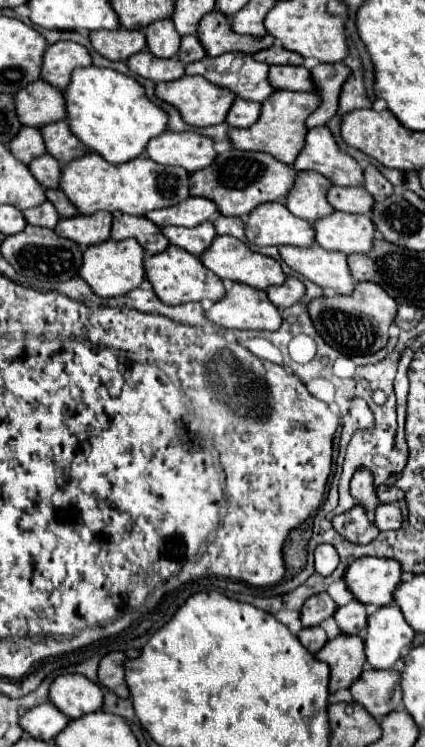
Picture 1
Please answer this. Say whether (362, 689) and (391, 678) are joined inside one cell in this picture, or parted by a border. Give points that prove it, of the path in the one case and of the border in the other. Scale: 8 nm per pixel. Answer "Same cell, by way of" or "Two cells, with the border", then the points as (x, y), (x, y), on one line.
Same cell, by way of (376, 684)

